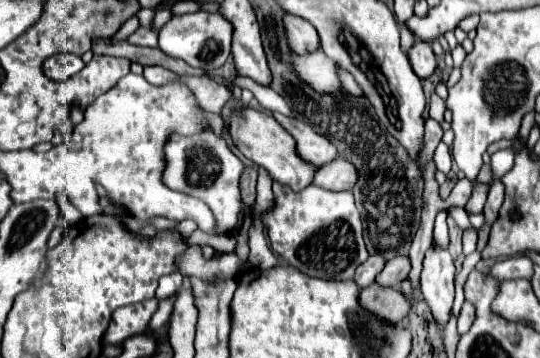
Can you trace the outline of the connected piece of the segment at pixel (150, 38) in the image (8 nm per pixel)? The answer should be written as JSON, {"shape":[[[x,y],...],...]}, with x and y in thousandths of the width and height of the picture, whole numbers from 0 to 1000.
{"shape":[[[256,75],[241,103],[241,120],[263,126],[263,131],[293,131],[293,87],[278,75]]]}

